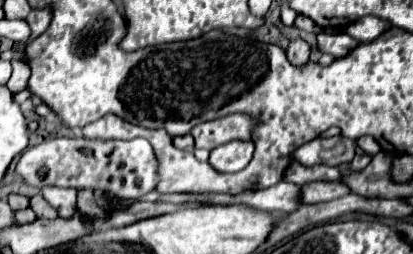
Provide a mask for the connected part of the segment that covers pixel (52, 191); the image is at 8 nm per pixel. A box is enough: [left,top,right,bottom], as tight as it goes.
[42,187,78,217]

